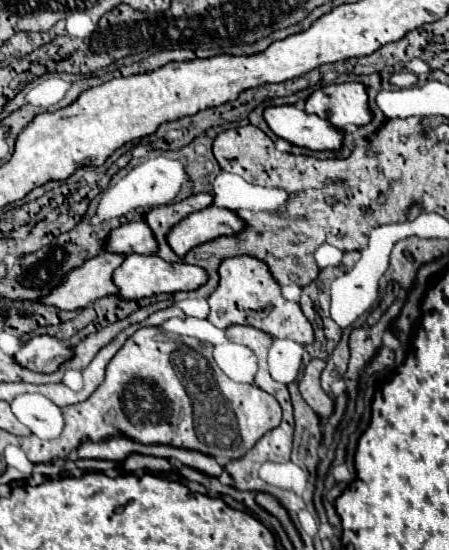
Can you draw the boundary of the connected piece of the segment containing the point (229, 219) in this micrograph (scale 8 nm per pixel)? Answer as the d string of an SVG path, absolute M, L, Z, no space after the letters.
M207 206L183 218L169 232L169 246L183 258L191 248L215 240L219 236L237 236L245 228L243 220L229 208Z

